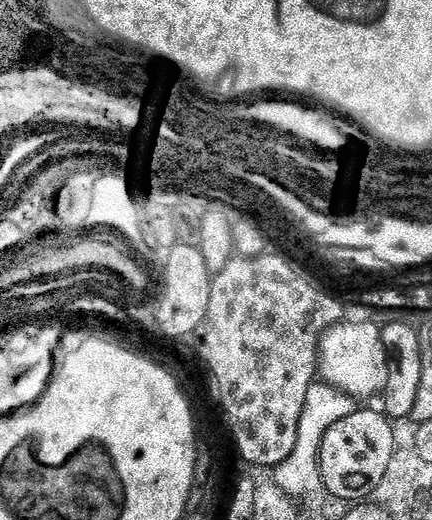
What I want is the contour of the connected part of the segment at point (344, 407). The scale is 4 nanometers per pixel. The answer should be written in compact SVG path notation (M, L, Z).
M317 380L311 384L305 402L305 410L302 411L297 446L294 447L293 454L273 470L276 482L274 485L293 496L303 496L320 491L323 488L319 464L321 442L331 426L336 425L342 418L347 418L349 414L358 410L358 401L332 384L323 380Z

